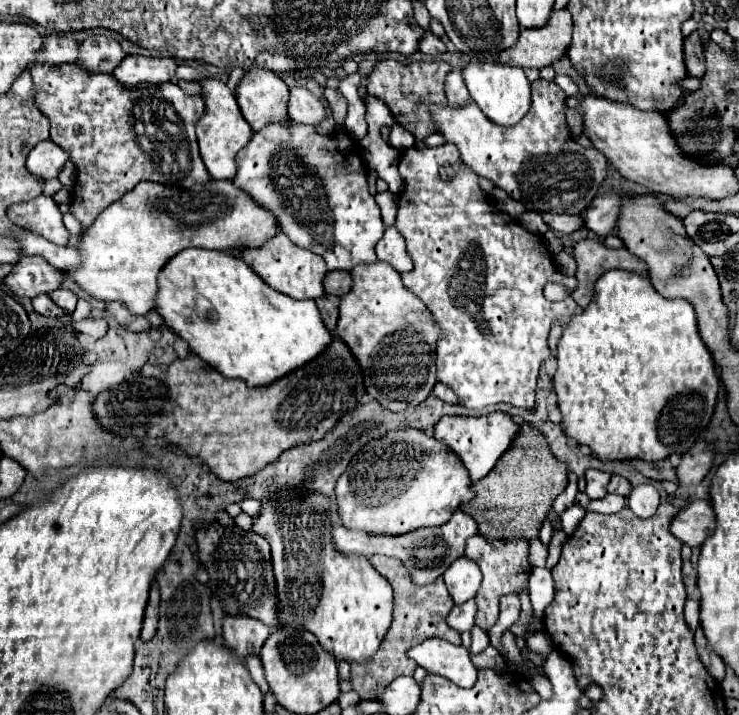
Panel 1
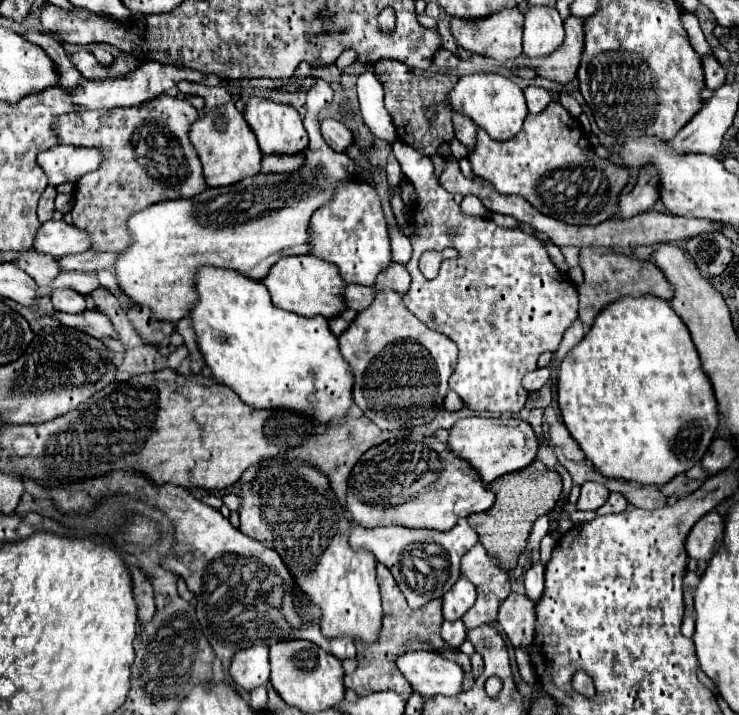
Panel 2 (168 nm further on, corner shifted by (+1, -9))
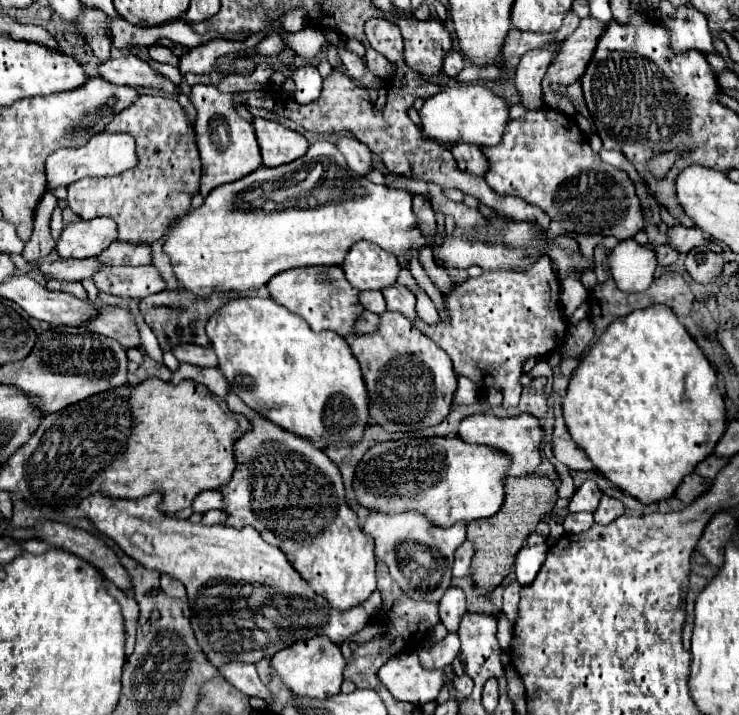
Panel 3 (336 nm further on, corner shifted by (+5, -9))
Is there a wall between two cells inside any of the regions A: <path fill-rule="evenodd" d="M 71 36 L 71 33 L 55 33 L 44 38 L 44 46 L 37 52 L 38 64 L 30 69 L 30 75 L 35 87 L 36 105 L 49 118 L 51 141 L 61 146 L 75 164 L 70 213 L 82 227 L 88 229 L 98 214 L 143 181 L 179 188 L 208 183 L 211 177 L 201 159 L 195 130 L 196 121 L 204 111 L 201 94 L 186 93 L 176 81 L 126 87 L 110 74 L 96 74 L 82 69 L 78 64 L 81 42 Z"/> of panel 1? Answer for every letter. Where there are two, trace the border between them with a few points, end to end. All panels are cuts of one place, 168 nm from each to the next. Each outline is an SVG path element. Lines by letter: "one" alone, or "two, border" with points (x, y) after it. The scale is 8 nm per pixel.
A: two, border (38, 64), (44, 61), (49, 63), (77, 64)

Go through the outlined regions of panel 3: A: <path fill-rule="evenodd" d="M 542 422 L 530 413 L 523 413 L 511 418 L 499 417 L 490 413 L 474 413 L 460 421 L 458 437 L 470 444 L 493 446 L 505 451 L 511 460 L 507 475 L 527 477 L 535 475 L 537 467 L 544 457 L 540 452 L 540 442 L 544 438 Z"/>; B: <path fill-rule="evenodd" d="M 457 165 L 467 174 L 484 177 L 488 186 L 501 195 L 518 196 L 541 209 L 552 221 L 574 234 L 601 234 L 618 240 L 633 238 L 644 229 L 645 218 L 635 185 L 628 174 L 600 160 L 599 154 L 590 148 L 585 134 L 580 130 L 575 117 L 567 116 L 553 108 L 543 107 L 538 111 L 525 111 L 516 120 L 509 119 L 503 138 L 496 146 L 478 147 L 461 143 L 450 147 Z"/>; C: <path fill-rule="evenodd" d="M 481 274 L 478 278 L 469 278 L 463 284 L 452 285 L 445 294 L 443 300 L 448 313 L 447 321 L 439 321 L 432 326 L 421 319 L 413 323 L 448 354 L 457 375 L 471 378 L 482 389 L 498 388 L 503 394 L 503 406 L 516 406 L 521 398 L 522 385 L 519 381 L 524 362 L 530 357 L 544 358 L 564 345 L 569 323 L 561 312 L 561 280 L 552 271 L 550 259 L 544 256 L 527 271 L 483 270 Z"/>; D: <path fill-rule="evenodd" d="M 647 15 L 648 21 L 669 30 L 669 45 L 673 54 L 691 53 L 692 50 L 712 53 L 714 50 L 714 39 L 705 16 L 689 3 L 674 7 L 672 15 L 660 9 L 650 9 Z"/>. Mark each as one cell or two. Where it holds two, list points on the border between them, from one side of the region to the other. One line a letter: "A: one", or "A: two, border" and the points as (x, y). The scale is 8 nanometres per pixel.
A: one
B: two, border (481, 147), (481, 152), (488, 164), (484, 176)
C: one
D: one

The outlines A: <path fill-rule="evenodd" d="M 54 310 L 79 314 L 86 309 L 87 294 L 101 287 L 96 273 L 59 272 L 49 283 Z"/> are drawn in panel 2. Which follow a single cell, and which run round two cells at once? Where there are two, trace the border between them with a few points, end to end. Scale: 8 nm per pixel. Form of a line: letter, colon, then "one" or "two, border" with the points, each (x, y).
A: two, border (52, 291), (58, 288), (70, 288), (85, 297)

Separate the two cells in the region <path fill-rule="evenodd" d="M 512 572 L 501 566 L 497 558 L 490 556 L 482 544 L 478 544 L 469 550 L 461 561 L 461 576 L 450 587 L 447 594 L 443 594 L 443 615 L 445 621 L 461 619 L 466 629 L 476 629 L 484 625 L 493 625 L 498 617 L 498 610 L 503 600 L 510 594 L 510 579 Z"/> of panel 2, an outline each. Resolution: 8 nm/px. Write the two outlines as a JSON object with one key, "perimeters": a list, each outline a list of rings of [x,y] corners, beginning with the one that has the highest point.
{"perimeters":[[[[478,544],[469,550],[461,561],[461,576],[464,576],[476,585],[477,597],[474,606],[461,620],[466,629],[476,629],[484,625],[493,625],[498,617],[498,610],[503,600],[510,594],[510,579],[512,572],[501,566],[497,558],[490,556],[482,544]]],[[[460,576],[450,587],[447,594],[443,594],[443,615],[445,621],[459,620],[467,614],[476,602],[476,585],[468,578]]]]}

